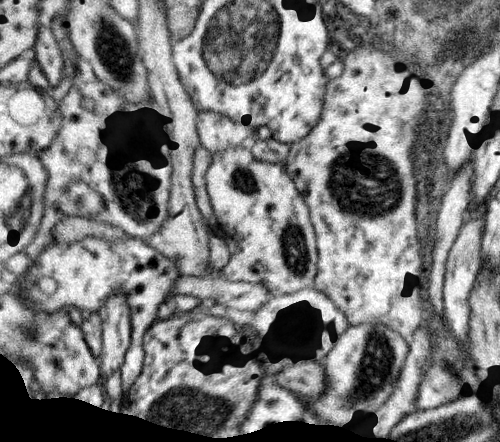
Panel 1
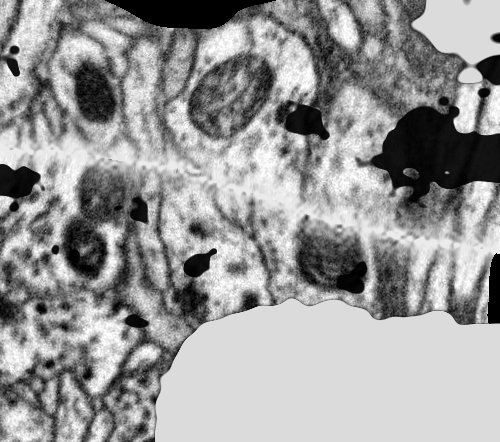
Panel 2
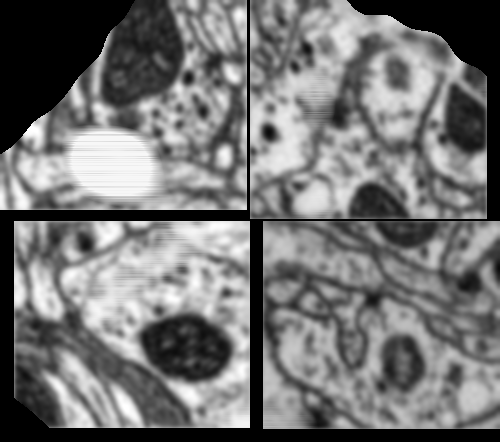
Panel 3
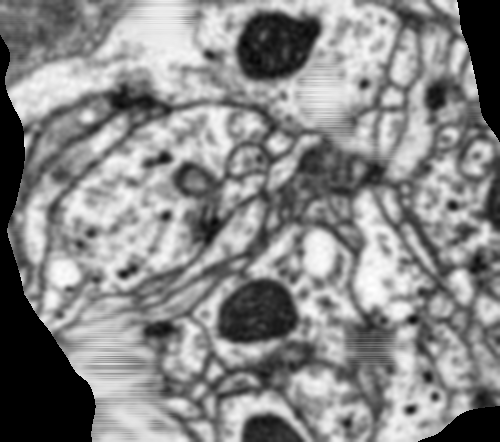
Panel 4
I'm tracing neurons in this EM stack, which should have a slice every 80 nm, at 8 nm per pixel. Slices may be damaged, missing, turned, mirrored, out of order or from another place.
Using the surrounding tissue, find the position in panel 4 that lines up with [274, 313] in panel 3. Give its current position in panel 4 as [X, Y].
[256, 127]

